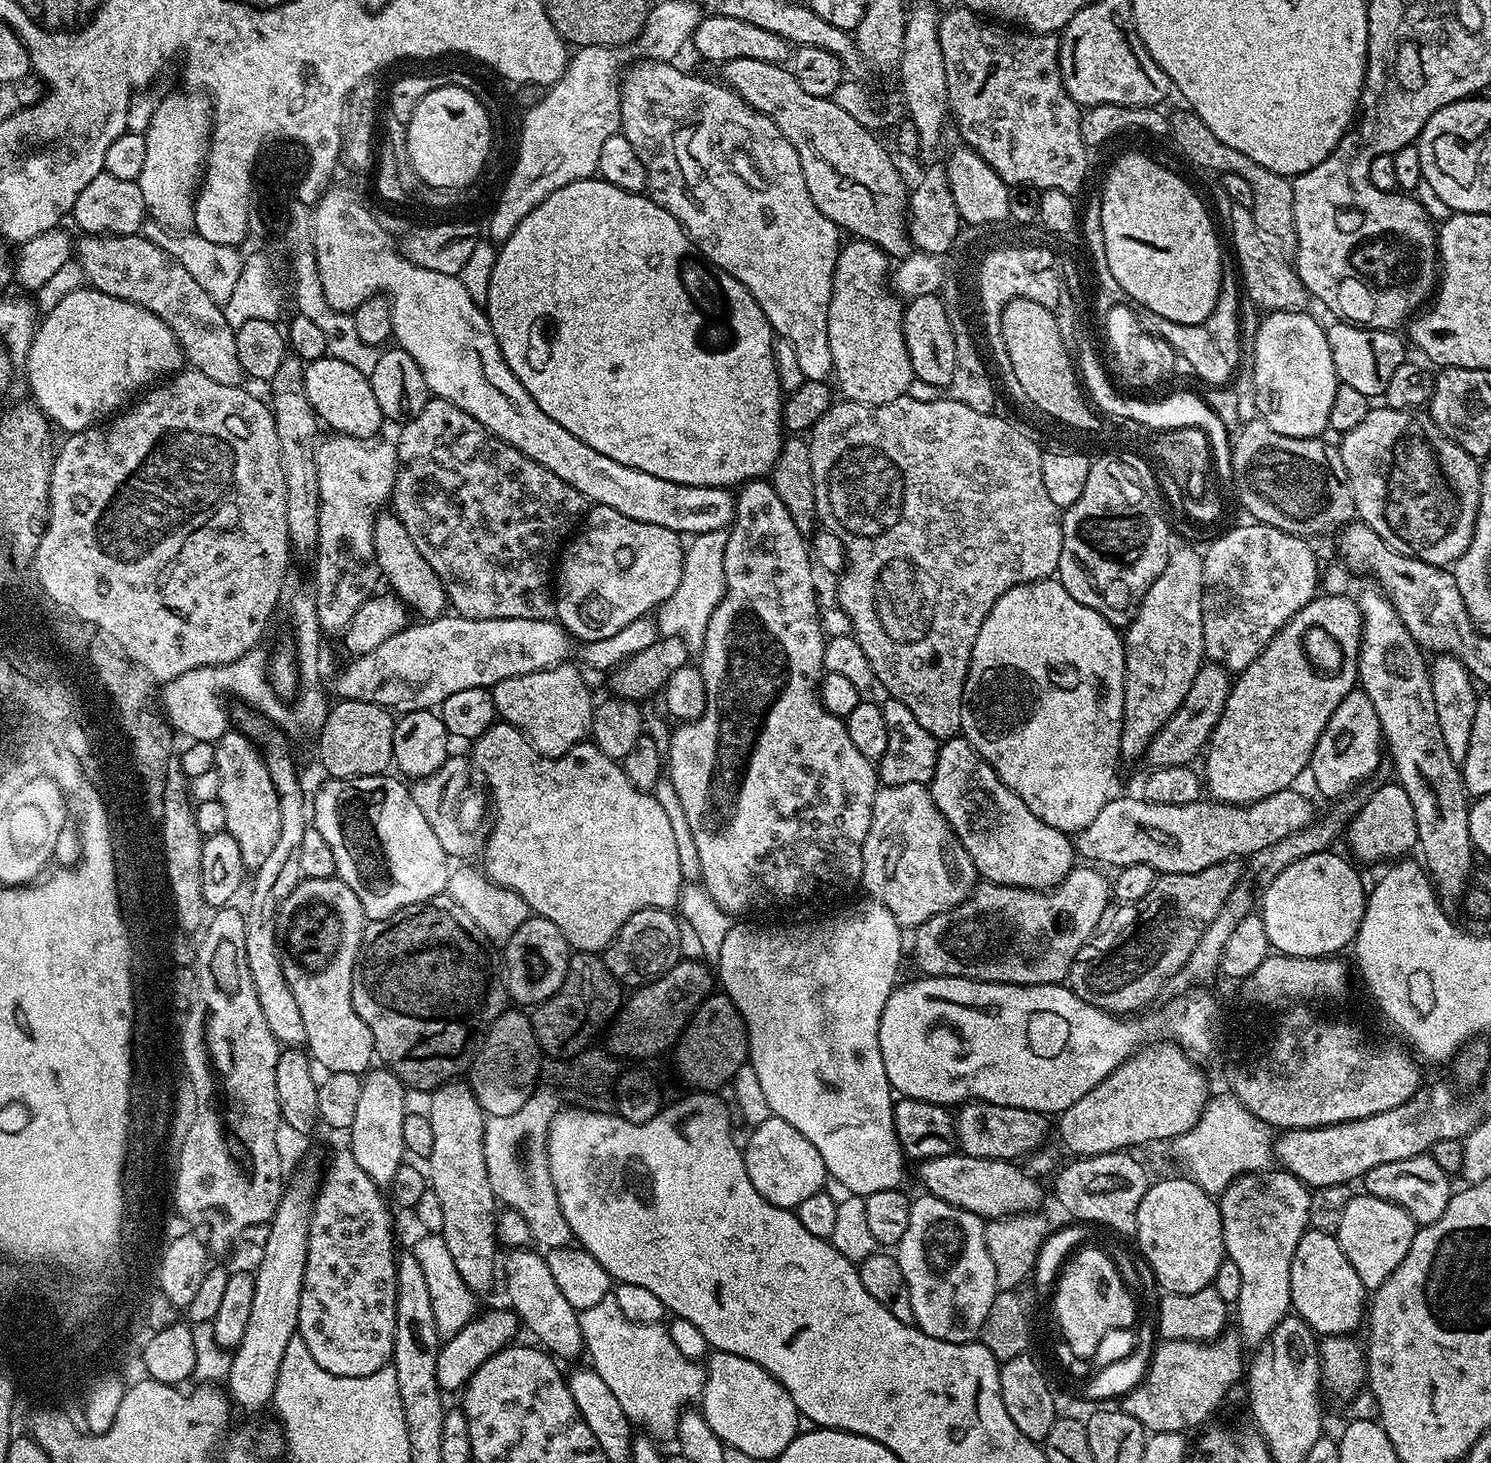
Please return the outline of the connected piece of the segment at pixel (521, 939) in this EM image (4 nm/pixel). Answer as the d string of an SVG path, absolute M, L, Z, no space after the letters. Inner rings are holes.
M529 915L528 920L522 922L518 930L514 930L514 938L510 938L507 944L503 945L502 952L508 994L513 1001L520 1003L517 1005L535 1006L543 1000L549 1000L566 978L570 945L562 930L558 930L558 926L554 926L554 922L546 918Z

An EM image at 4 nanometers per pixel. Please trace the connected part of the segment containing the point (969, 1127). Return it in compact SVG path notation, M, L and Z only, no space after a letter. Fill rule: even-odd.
M973 1100L965 1103L954 1119L959 1151L974 1158L1020 1162L1043 1145L1040 1143L1047 1138L1048 1132L1050 1136L1050 1120L1045 1113L1022 1110L1018 1106L994 1106L990 1102Z

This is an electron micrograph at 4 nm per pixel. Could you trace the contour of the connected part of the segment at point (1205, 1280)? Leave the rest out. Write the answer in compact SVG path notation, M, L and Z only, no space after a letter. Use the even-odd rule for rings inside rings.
M1191 1178L1184 1180L1160 1180L1149 1183L1146 1194L1138 1206L1136 1215L1136 1235L1134 1243L1140 1247L1146 1263L1152 1267L1158 1283L1165 1293L1194 1294L1209 1287L1218 1274L1218 1266L1226 1259L1220 1205L1208 1195Z

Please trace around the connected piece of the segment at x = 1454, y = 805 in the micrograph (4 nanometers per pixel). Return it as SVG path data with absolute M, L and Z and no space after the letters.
M1371 587L1358 596L1364 623L1360 635L1358 684L1368 695L1370 702L1374 702L1374 714L1378 714L1380 719L1380 730L1387 755L1388 752L1392 755L1391 767L1394 769L1395 779L1406 790L1414 806L1414 816L1418 818L1418 852L1424 855L1422 863L1436 889L1437 896L1440 897L1441 904L1445 909L1452 910L1455 904L1457 907L1463 901L1464 894L1470 887L1468 875L1472 872L1472 856L1474 857L1468 821L1470 796L1465 789L1461 769L1450 758L1450 750L1446 750L1446 742L1442 742L1442 730L1438 730L1438 710L1434 710L1429 661L1420 645L1414 642L1414 638L1406 630L1398 610L1388 597L1379 587Z

